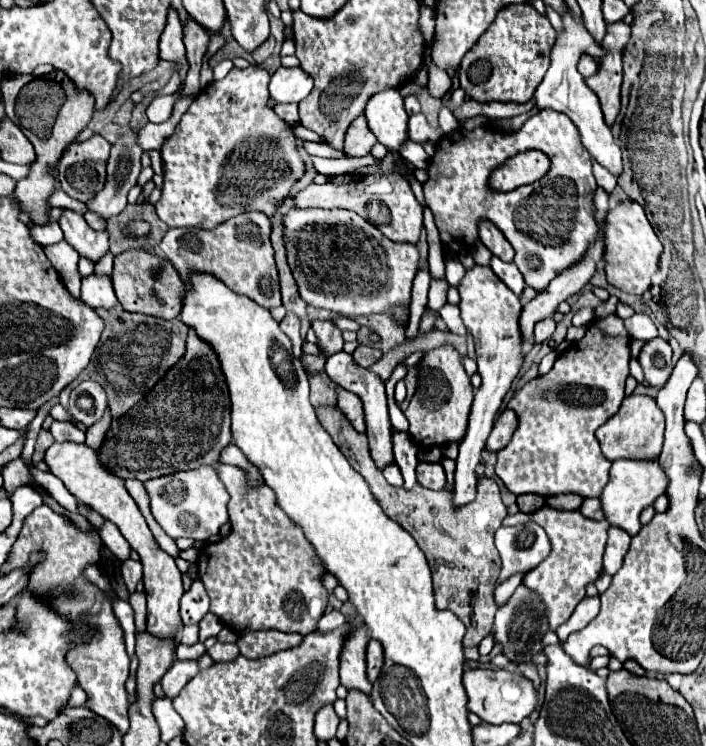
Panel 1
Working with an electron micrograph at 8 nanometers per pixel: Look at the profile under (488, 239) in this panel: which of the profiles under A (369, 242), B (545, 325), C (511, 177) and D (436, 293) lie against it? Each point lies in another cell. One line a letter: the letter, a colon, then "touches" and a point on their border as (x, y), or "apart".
A: apart
B: apart
C: apart
D: apart

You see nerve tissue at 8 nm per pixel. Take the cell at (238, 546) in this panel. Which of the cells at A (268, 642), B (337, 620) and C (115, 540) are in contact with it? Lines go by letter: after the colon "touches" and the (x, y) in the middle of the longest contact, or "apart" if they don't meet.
A: touches (273, 629)
B: touches (318, 621)
C: apart

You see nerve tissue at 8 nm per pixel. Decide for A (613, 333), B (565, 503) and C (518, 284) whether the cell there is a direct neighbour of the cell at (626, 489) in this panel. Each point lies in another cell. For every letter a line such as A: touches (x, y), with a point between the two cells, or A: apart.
A: touches (608, 479)
B: apart
C: apart

